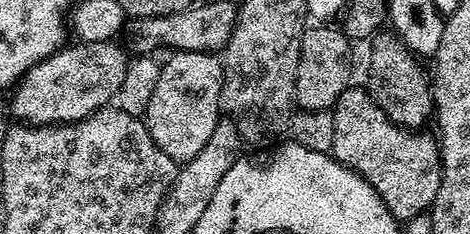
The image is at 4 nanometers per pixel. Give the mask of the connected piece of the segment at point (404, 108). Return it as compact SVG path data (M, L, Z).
M381 31L372 38L373 50L369 53L369 85L367 91L373 96L374 103L388 115L397 125L402 125L404 129L421 131L430 124L434 116L433 94L431 92L431 77L424 69L422 62L416 53L413 53L401 42L401 38L389 31Z

